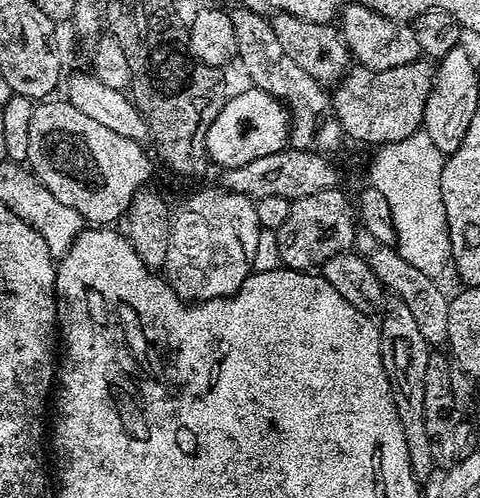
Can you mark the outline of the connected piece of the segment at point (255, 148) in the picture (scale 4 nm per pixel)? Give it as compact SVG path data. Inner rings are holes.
M252 86L248 92L225 100L223 109L207 130L204 145L209 162L225 171L246 165L258 157L285 150L289 139L290 115L284 104L274 96Z

